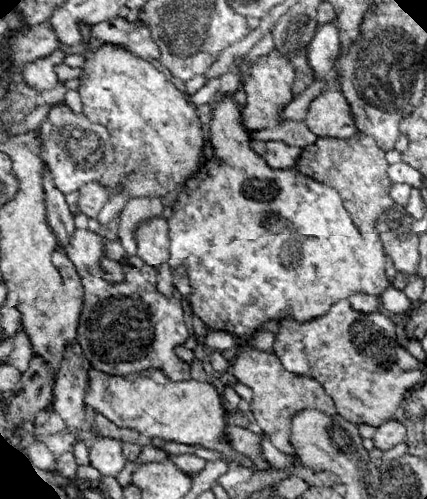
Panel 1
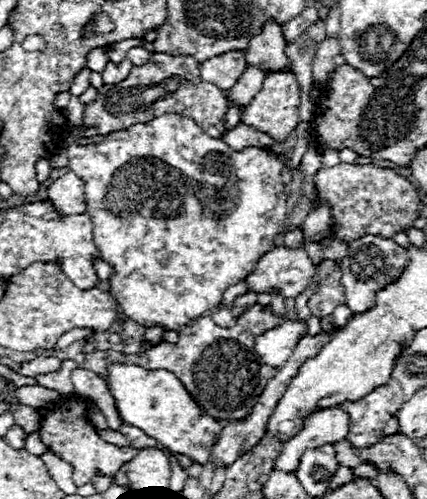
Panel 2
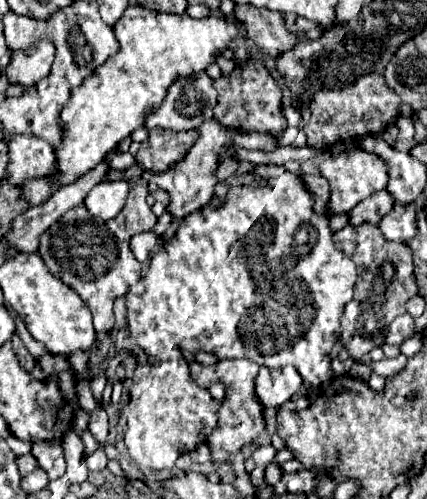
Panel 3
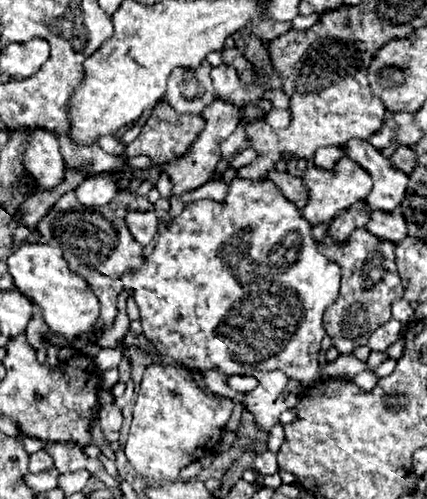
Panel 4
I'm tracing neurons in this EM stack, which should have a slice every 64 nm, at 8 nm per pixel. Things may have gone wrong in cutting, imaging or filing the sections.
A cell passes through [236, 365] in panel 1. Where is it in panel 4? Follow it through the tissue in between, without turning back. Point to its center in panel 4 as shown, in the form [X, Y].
[174, 424]

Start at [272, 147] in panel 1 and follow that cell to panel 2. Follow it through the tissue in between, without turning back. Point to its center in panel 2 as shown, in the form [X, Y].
[238, 137]

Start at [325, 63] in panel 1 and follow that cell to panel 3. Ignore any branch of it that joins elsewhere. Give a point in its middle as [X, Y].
[407, 178]

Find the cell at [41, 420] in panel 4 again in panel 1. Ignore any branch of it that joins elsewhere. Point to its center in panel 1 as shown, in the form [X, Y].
[164, 484]

